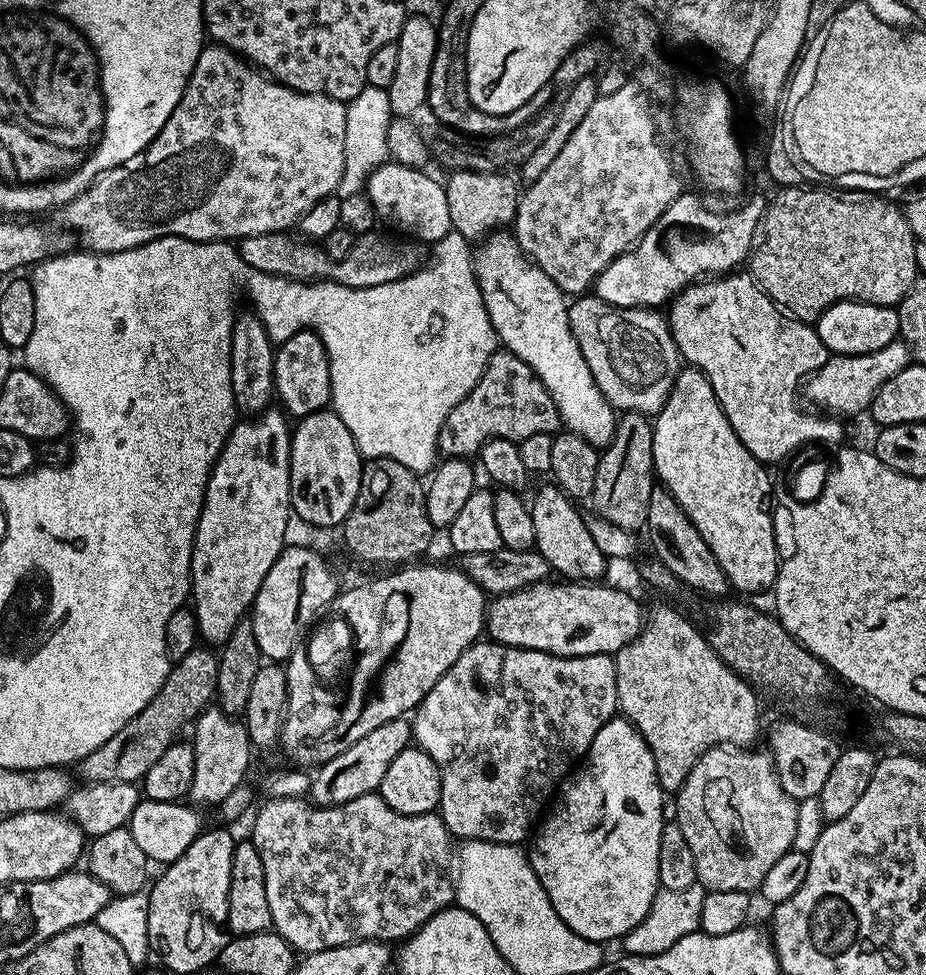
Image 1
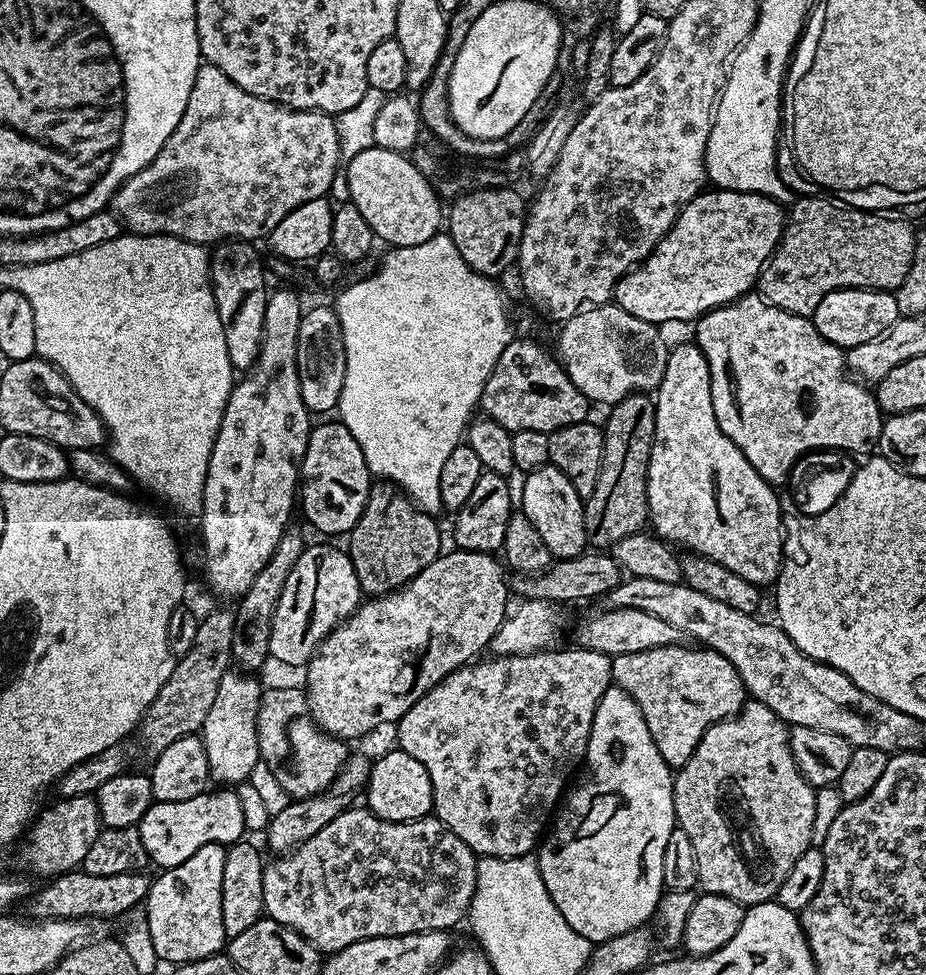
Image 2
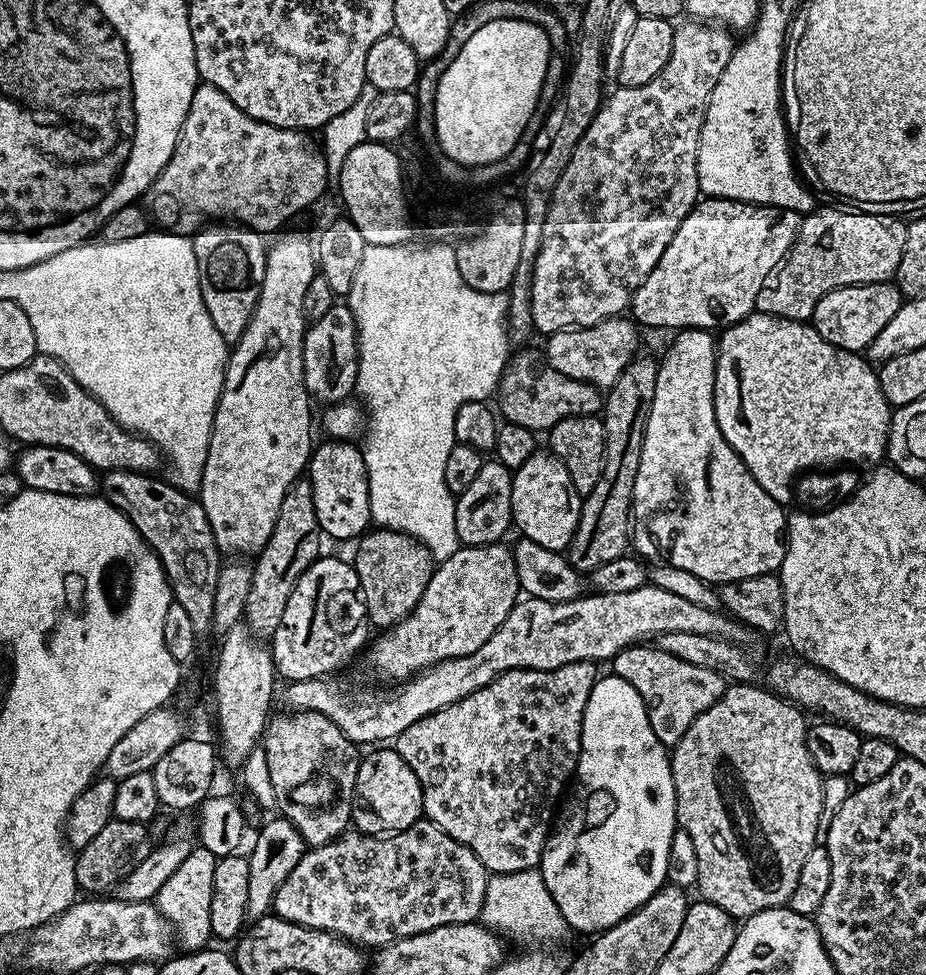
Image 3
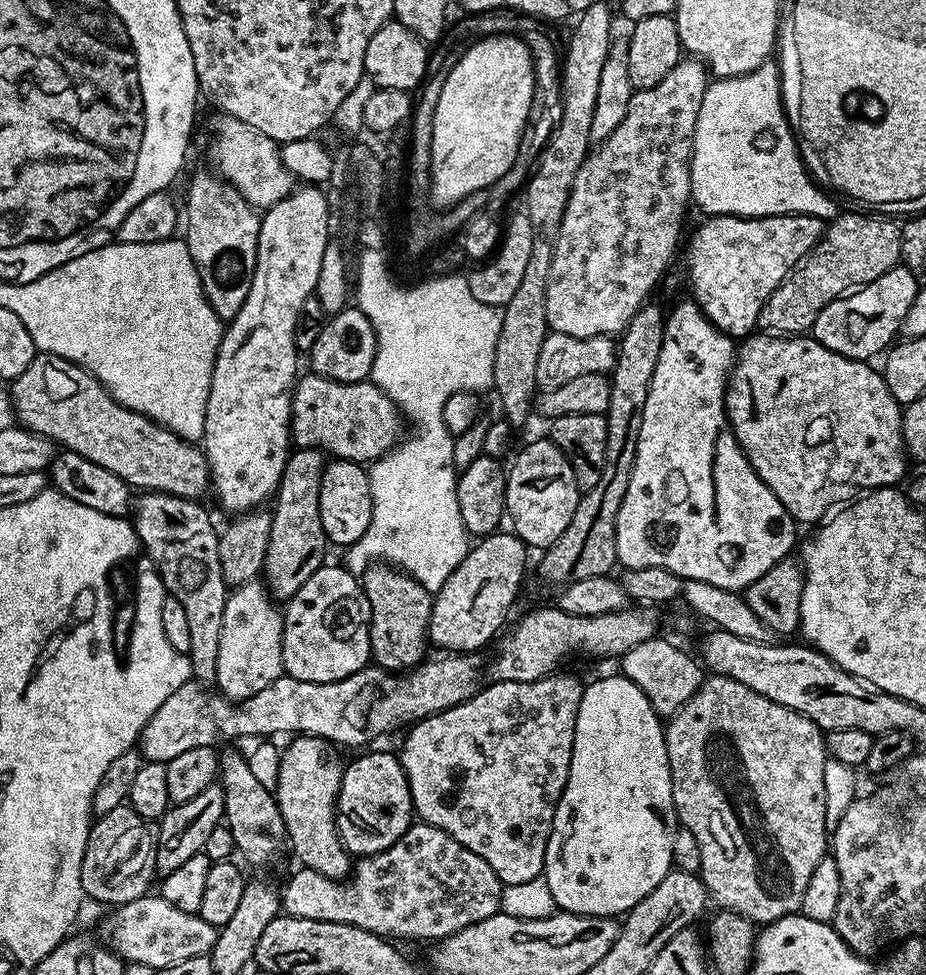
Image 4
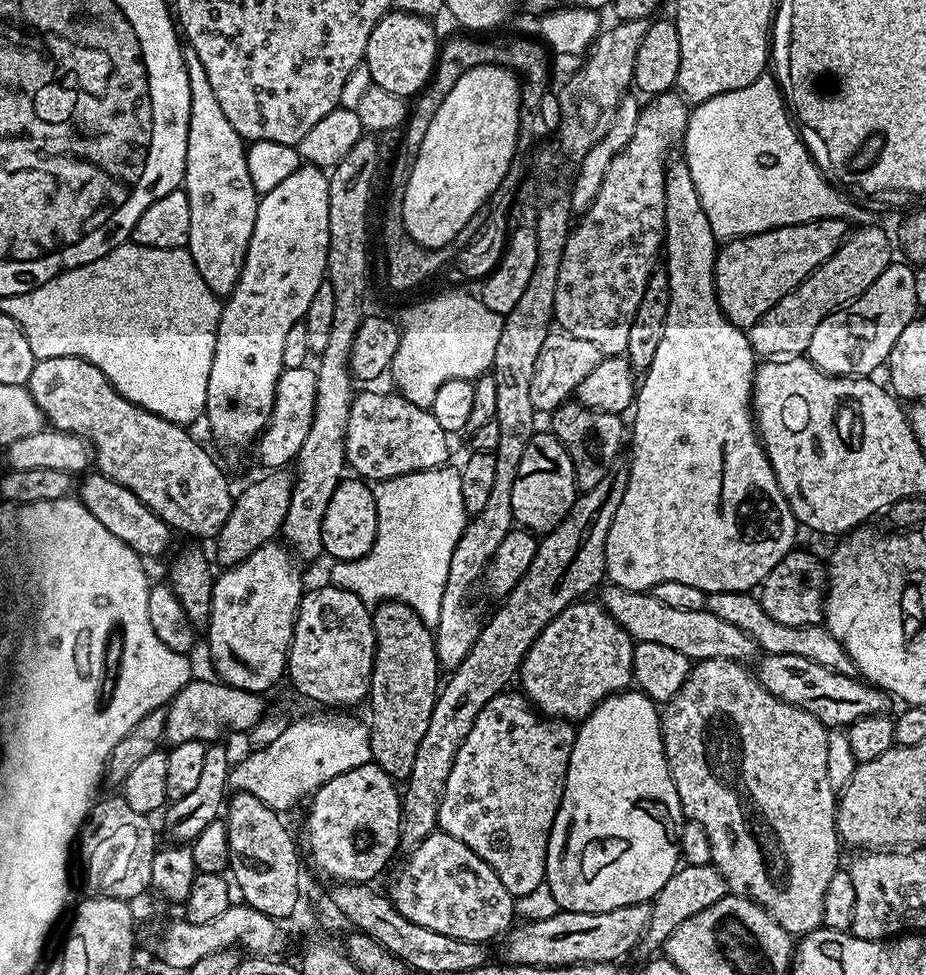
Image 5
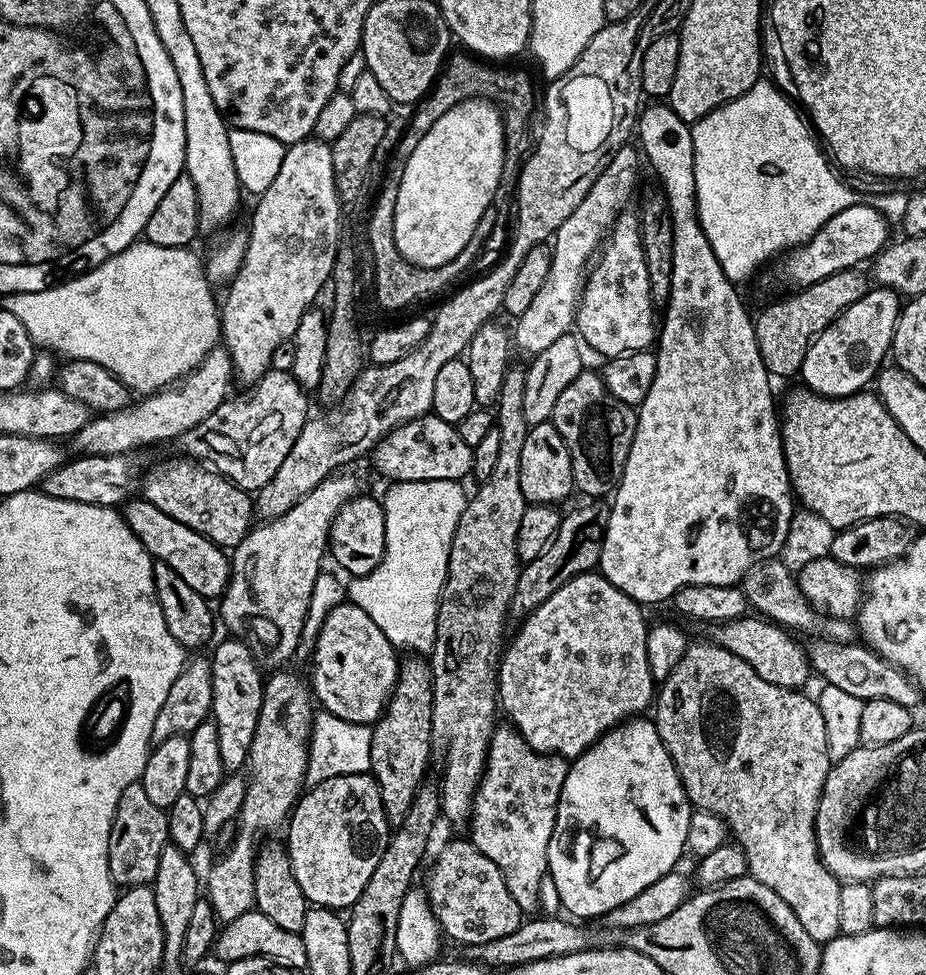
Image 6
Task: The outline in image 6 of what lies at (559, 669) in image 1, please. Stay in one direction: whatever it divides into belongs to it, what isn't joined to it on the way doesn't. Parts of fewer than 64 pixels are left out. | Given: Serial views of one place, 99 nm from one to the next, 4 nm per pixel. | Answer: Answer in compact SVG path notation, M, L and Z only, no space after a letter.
M511 726L497 727L490 738L484 773L472 803L470 843L479 852L486 854L486 858L490 858L490 862L494 862L498 870L502 870L502 878L506 878L506 890L510 890L514 902L518 902L520 911L524 914L540 912L540 891L542 882L548 876L550 838L554 834L554 822L558 814L562 786L566 782L569 767L569 761L563 756L533 750Z

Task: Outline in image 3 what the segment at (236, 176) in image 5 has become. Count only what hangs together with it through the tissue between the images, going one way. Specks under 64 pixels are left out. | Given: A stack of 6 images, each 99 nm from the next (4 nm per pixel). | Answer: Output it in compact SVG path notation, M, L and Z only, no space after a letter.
M232 222L209 223L191 237L194 258L198 258L202 302L206 302L206 310L210 314L210 322L214 322L214 330L218 330L218 334L222 334L222 338L230 346L235 346L242 338L246 326L250 326L250 318L262 290L268 257L264 240L261 233Z

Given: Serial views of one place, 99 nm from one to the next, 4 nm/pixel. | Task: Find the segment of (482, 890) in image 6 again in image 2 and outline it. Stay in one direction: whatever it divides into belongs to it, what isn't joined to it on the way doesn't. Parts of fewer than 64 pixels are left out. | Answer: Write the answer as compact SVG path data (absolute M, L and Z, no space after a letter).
M353 806L344 812L339 812L334 819L318 834L306 842L302 842L298 847L293 848L290 855L284 854L279 857L277 864L265 863L264 877L262 878L262 894L264 895L264 910L267 919L276 920L282 926L294 930L306 942L310 942L322 954L331 954L350 946L354 942L362 942L366 938L375 936L401 936L402 934L418 934L419 932L438 932L441 930L452 930L459 920L463 921L468 915L468 907L474 898L474 886L476 885L476 853L458 838L444 825L441 820L437 820L435 815L429 814L417 820L407 820L406 822L390 822L383 820L368 811L364 806Z

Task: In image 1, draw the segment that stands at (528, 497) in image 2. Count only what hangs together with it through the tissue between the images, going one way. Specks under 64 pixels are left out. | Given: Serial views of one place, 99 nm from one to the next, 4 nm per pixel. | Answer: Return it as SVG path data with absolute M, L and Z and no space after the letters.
M559 487L544 488L533 500L530 500L532 517L534 518L535 551L546 558L549 569L553 573L561 572L561 577L572 582L596 582L601 579L606 565L606 557L598 546L594 546L594 538L586 526L582 512Z

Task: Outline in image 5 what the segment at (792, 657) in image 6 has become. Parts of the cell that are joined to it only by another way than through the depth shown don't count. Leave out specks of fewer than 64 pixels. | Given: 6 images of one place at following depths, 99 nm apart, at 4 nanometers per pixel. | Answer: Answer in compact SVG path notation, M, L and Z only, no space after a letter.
M609 583L607 587L608 589L598 596L599 603L632 635L633 641L658 642L658 646L670 646L670 650L686 654L690 662L714 658L748 662L752 655L757 655L758 647L750 634L738 630L738 626L733 623L718 618L718 614L708 611L707 607L677 610L674 606L666 606L666 602L658 602L658 598L651 591L635 592L619 588L613 583Z

